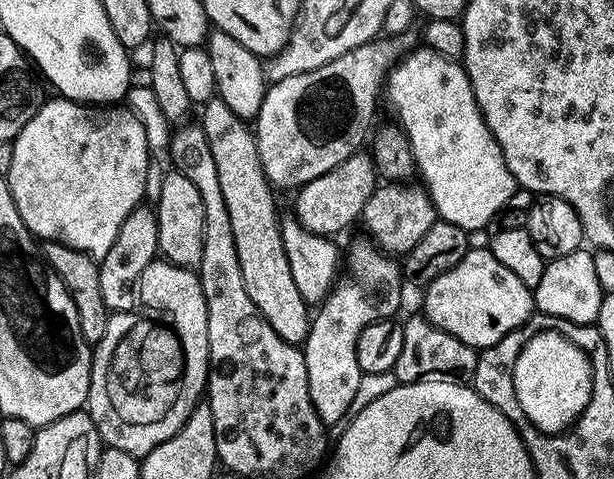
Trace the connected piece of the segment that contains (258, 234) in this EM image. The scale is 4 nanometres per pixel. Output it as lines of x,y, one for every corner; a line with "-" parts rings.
219,97
200,108
199,122
207,137
207,145
211,145
215,165
219,172
219,186
223,189
223,202
227,204
227,213
231,216
231,230
235,236
235,253
239,253
239,270
243,273
243,285
247,288
247,297
255,301
259,313
288,343
304,344
309,335
311,307
299,293
295,285
295,277
291,277
291,265
287,261
287,253
283,249
281,236
281,219
277,215
277,203
273,200
274,188
265,177
263,165
260,163
257,137
254,128
246,120
235,114

